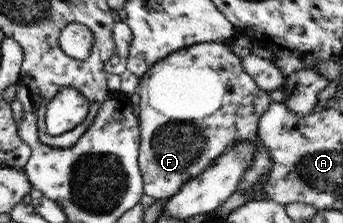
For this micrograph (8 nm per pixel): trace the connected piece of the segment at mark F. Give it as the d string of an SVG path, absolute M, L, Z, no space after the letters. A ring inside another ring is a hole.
M200 43L171 52L164 59L152 65L140 78L137 92L140 94L139 127L140 143L138 164L141 170L144 193L156 199L169 199L180 191L189 180L212 167L213 160L222 156L229 147L251 142L255 145L256 159L246 169L238 191L244 192L249 187L260 188L269 177L272 158L269 150L258 139L257 119L268 111L271 97L267 91L257 89L255 79L246 72L241 59L227 47L219 43Z

